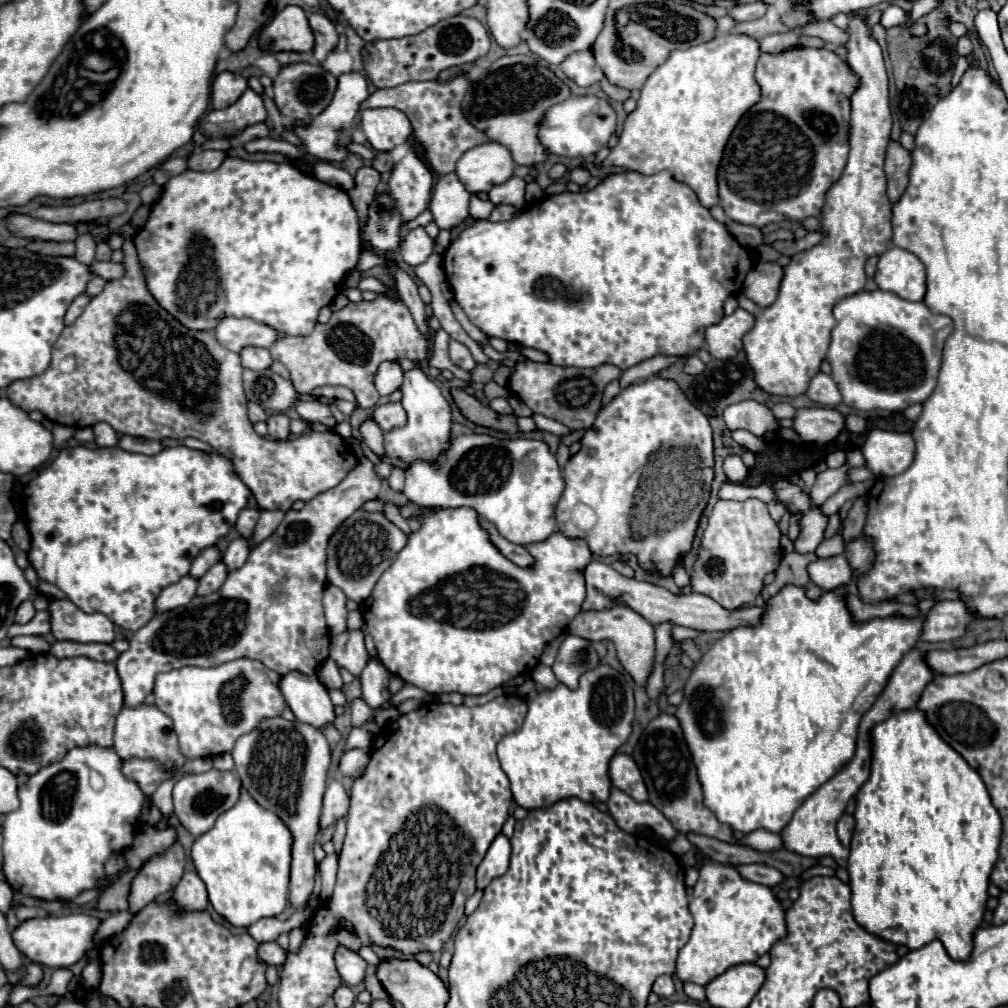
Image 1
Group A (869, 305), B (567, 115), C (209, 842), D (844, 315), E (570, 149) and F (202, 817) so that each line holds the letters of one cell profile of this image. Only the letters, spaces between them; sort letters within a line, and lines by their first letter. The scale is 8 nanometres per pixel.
A D
B E
C
F

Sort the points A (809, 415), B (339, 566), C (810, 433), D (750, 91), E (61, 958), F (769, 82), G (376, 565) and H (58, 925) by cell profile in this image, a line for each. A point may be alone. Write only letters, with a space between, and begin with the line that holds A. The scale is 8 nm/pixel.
A C
B G
D
E H
F

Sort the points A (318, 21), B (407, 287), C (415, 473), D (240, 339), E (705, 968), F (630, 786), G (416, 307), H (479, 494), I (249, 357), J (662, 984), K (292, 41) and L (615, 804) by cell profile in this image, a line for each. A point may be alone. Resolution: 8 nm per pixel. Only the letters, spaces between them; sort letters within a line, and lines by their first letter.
A
B G
C H
D
E
F
I
J
K
L

